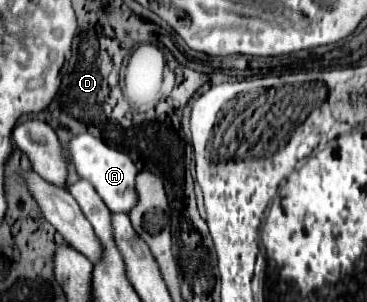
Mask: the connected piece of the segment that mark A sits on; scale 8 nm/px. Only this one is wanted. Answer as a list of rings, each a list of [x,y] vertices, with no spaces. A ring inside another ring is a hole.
[[[90,133],[76,135],[70,141],[70,157],[74,159],[74,167],[82,179],[88,179],[102,201],[108,205],[112,213],[130,213],[132,207],[138,203],[138,193],[136,193],[136,175],[138,169],[132,163],[132,159],[116,149],[110,149],[104,141],[92,137]]]

